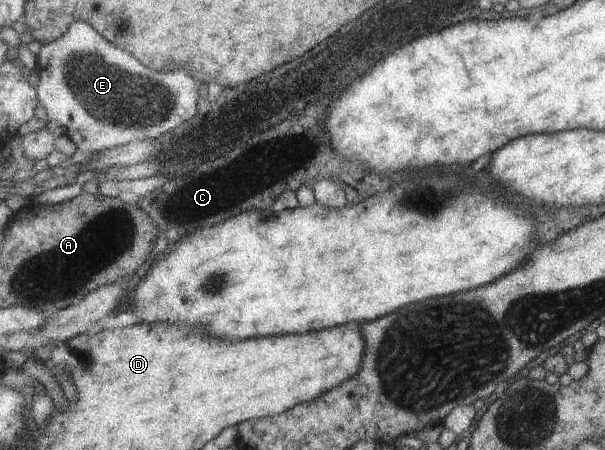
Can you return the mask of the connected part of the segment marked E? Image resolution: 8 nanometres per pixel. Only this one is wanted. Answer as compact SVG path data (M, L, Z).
M76 20L65 37L42 45L37 58L38 92L49 119L68 129L85 153L100 153L148 139L167 138L199 113L203 82L185 71L161 73L103 37L88 21Z

